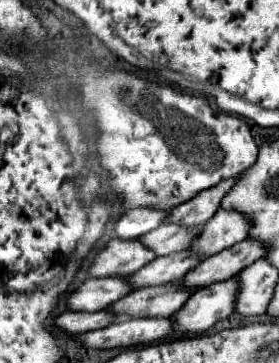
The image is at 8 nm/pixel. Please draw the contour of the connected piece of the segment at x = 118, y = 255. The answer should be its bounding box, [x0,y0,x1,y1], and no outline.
[88,239,156,277]

